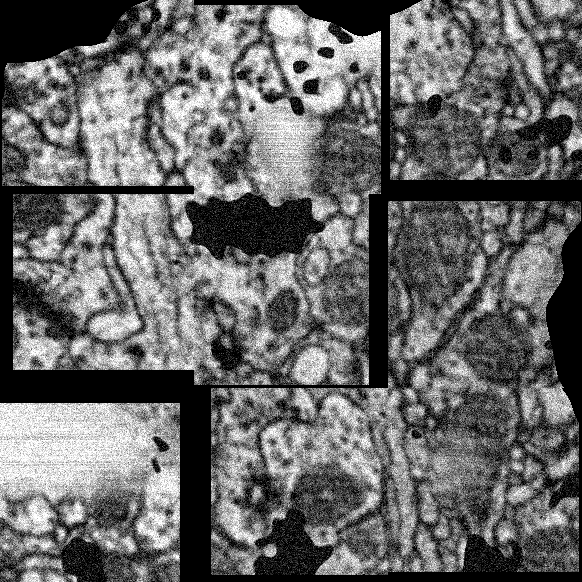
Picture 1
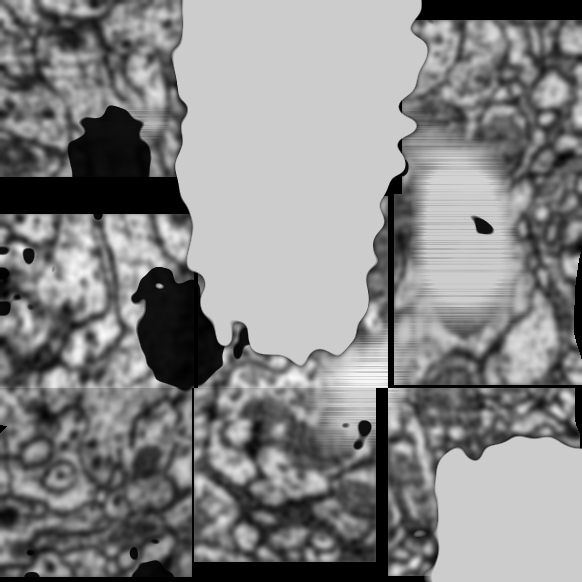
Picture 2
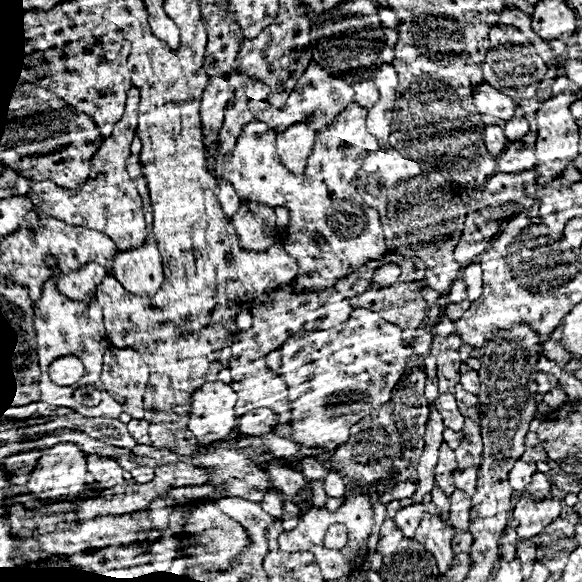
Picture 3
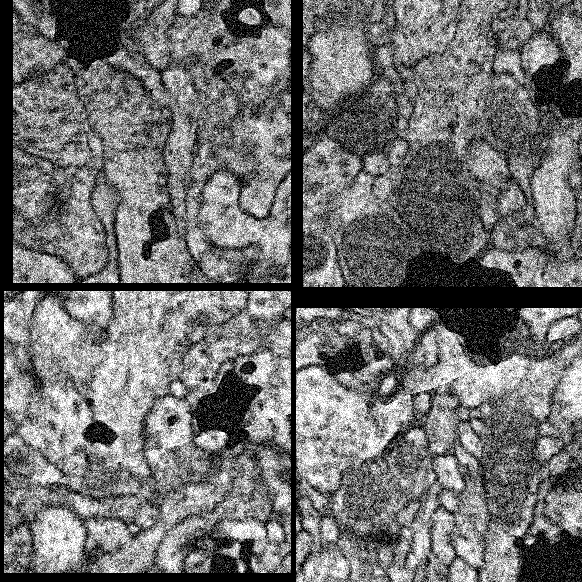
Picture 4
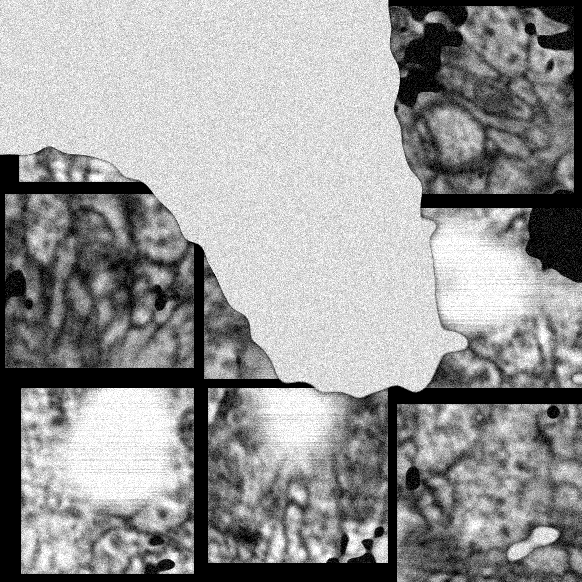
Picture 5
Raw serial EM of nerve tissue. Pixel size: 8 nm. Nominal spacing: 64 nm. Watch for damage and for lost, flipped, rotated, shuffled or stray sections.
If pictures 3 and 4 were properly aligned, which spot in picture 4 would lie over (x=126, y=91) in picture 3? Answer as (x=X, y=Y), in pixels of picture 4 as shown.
(x=88, y=142)

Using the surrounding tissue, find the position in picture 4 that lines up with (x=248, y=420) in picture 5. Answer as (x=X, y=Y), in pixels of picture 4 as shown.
(x=410, y=456)

